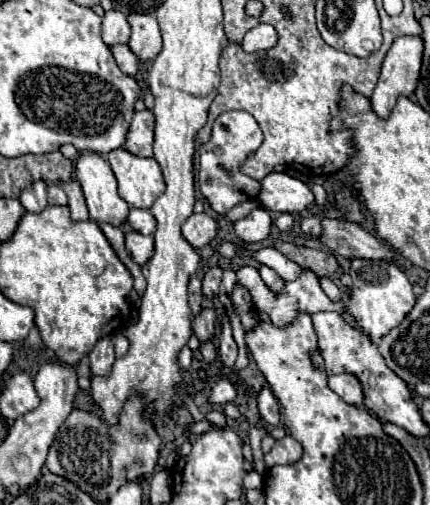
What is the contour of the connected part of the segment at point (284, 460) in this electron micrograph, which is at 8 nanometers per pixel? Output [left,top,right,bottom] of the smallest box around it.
[265,435,303,469]

